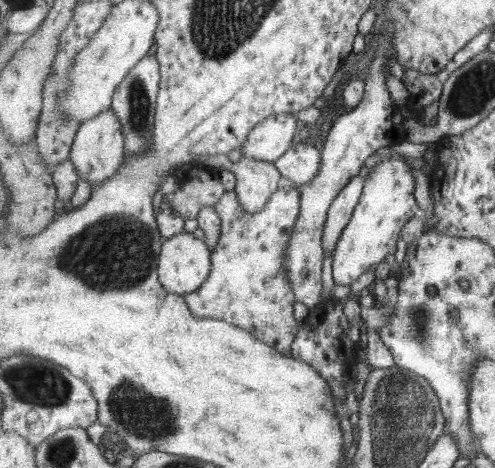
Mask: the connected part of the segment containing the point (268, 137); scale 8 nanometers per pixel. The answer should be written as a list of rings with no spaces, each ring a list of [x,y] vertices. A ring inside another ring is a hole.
[[[296,114],[270,116],[250,132],[242,156],[276,162],[292,147],[296,131],[299,131]]]

